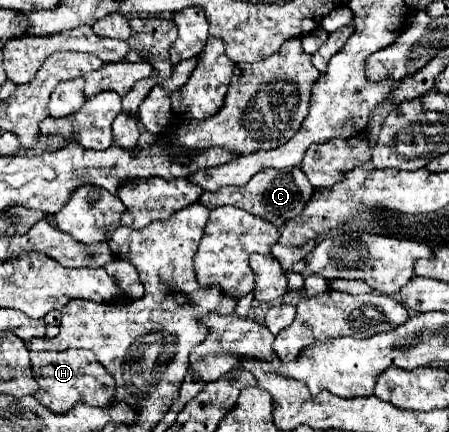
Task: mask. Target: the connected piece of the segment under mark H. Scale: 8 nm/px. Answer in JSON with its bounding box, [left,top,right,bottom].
[30,350,116,414]

